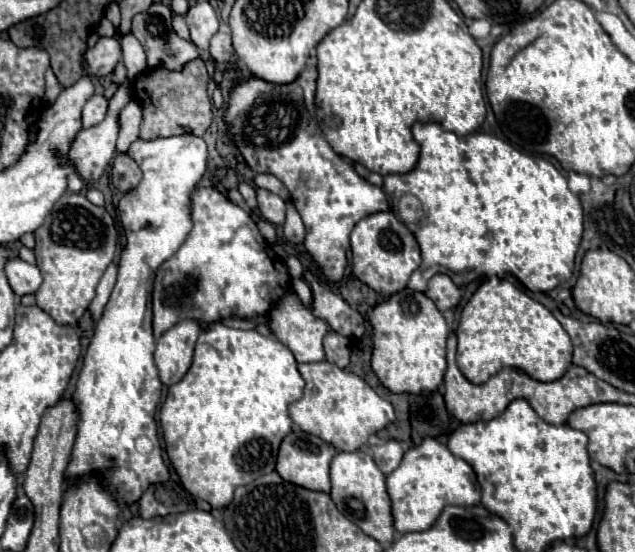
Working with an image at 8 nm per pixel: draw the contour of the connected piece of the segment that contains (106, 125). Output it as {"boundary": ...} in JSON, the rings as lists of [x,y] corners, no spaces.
{"boundary":[[[119,86],[119,90],[109,102],[107,118],[93,128],[81,130],[73,140],[73,146],[69,148],[67,156],[83,180],[97,180],[105,172],[107,164],[113,160],[115,140],[119,132],[117,116],[119,110],[129,102],[129,98],[129,90]]]}

